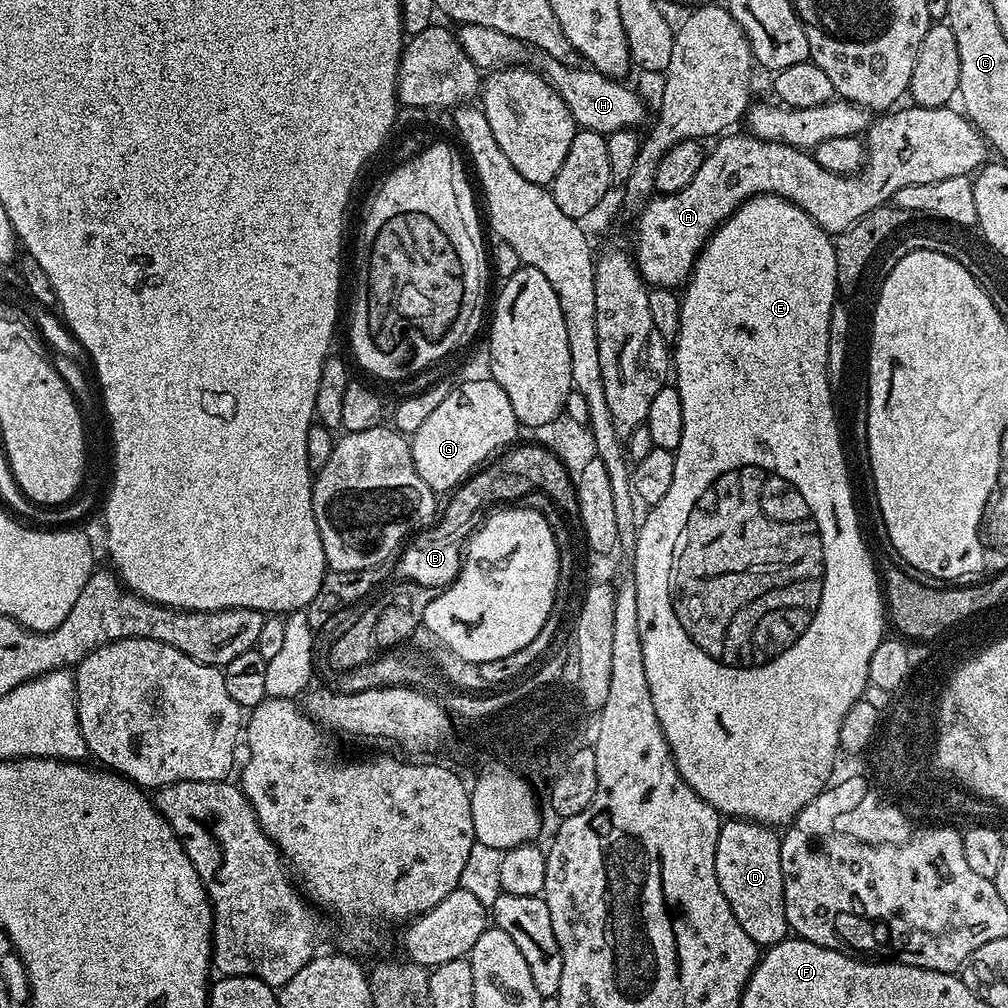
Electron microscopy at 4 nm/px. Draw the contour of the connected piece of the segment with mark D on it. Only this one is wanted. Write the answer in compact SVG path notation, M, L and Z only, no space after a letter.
M728 818L721 823L718 834L718 886L722 886L722 894L726 894L726 902L730 902L734 918L738 918L738 926L742 926L758 946L778 944L790 932L784 909L781 837L772 832L775 831L767 824Z

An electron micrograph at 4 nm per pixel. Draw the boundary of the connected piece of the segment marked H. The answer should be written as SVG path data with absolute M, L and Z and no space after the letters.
M461 24L455 29L455 33L456 41L462 46L462 50L466 50L466 58L470 58L470 62L474 62L478 69L531 66L539 72L545 82L560 95L562 102L566 102L570 114L581 129L589 128L607 134L623 128L635 129L640 126L636 124L644 120L643 102L619 79L604 76L601 72L584 66L567 68L546 53L537 51L518 38L510 38L510 34L502 34L502 30L493 30L490 26Z

